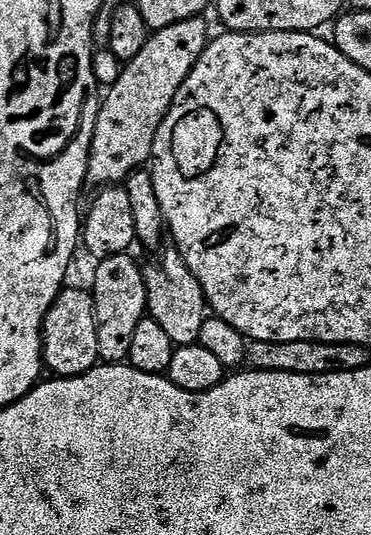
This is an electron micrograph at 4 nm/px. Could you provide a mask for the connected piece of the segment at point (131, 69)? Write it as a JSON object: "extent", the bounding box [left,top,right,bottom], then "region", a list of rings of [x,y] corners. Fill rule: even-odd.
{"extent":[86,17,211,187],"region":[[[192,17],[183,23],[175,23],[171,27],[163,27],[156,30],[150,36],[149,41],[130,61],[124,62],[119,79],[114,85],[108,86],[101,102],[101,110],[95,123],[95,135],[91,139],[91,151],[89,152],[89,166],[87,167],[86,182],[96,187],[117,187],[129,180],[132,173],[138,172],[141,165],[150,160],[153,155],[153,144],[157,138],[159,127],[163,119],[168,115],[173,106],[175,95],[179,87],[191,75],[195,63],[203,55],[203,51],[211,40],[209,25],[201,17]]]}

